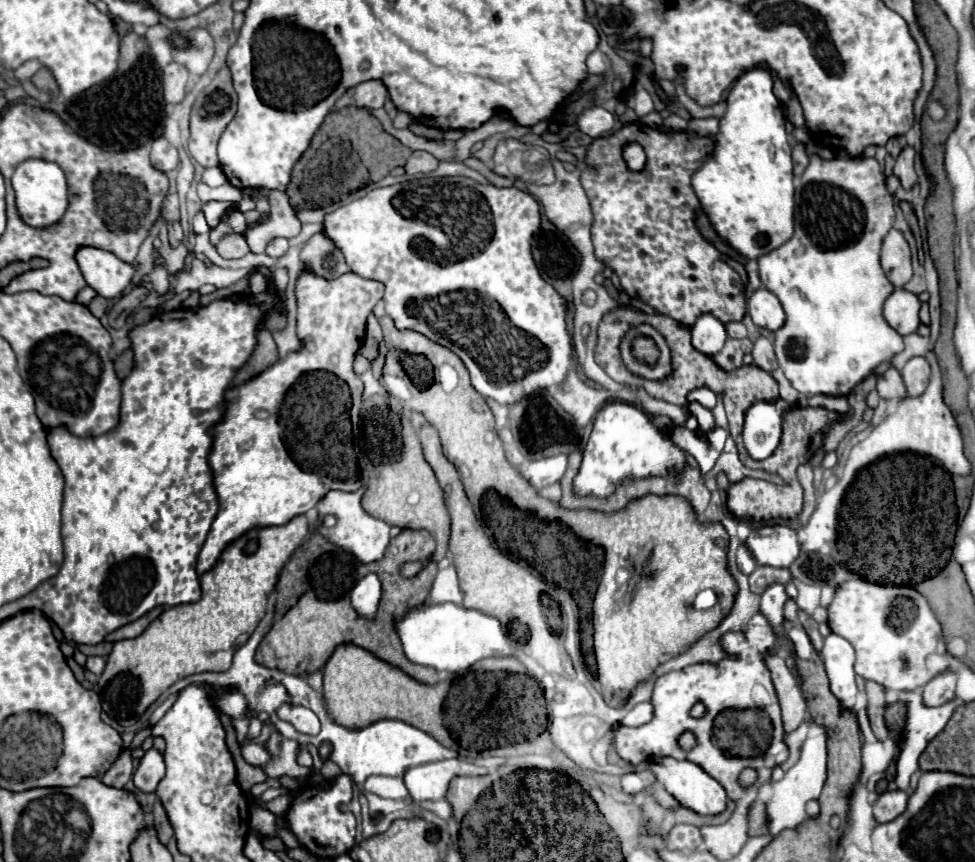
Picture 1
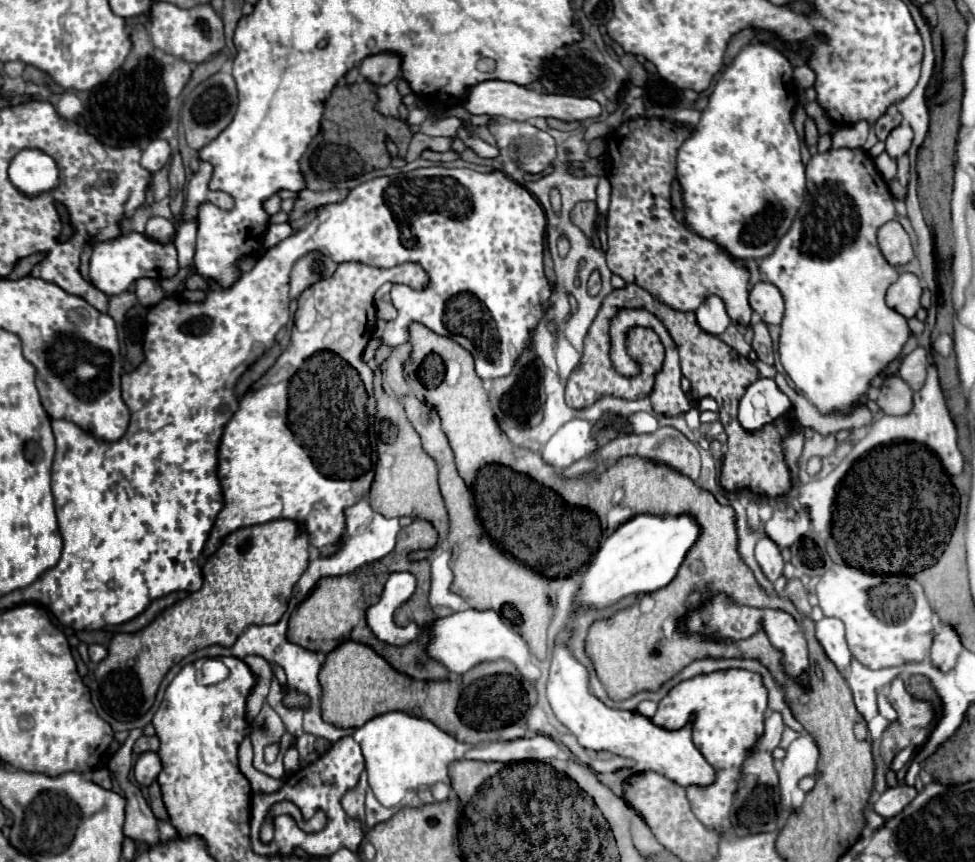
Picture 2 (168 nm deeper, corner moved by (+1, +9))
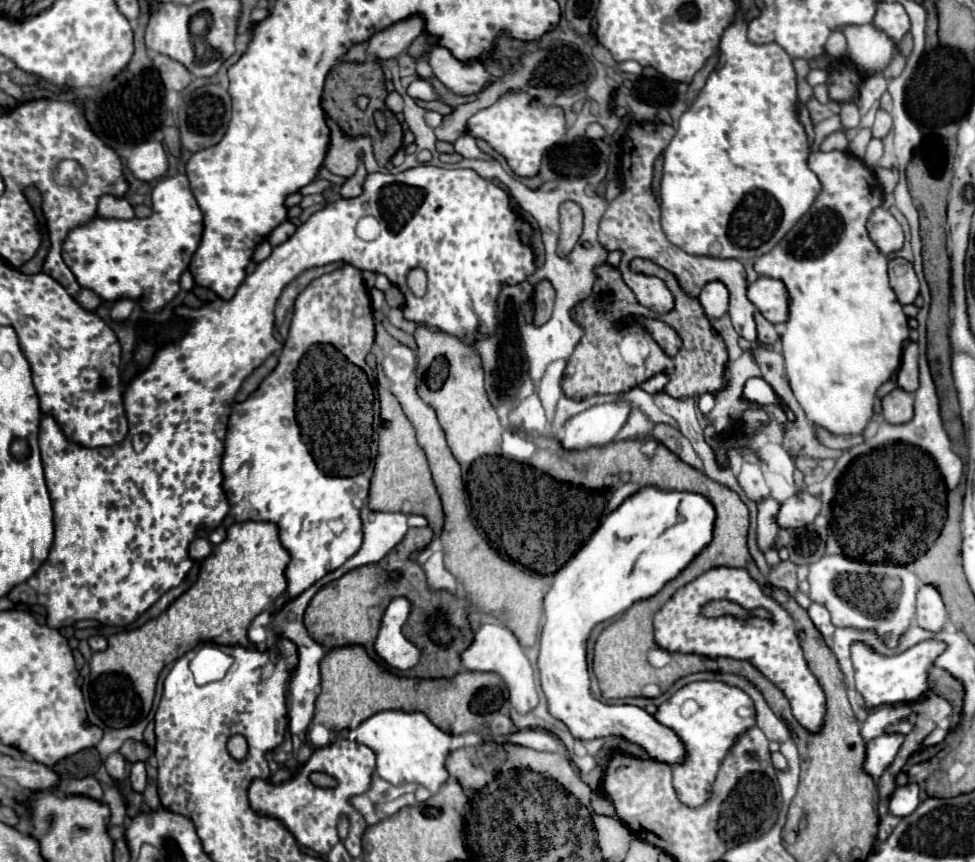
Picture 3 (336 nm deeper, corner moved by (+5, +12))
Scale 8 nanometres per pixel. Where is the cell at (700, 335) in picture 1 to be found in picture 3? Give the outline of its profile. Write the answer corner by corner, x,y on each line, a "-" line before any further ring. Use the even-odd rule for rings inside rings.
719,280
709,282
701,294
699,294
699,302
705,308
705,314
713,320
713,318
721,318
727,312
729,306
729,292
727,286

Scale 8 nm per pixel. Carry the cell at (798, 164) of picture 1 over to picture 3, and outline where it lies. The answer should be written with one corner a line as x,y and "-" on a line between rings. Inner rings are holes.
811,98
811,100
807,102
807,108
809,108
809,112
811,112
813,122
817,124
817,122
821,122
821,120
833,116
833,114
839,114
841,104
839,104
839,102
833,102
833,100
827,102
827,104
819,104
817,98

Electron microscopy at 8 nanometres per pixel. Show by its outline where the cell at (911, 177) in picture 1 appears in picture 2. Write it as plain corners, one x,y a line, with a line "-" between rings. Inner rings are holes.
899,125
897,129
891,131
891,135
885,141
887,155
891,159
899,159
901,155
905,155
909,151
911,141
913,141
913,129
907,127
907,125

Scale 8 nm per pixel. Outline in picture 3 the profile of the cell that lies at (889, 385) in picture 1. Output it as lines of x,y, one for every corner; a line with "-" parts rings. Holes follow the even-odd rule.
895,388
883,398
883,418
889,424
905,424
913,416
913,394

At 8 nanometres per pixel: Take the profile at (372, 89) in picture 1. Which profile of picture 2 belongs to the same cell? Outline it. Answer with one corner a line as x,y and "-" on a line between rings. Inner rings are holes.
391,53
371,55
359,65
359,73
377,87
387,85
399,75
399,57

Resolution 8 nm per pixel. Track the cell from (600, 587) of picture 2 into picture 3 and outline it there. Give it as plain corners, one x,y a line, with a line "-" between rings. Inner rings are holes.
645,486
613,510
591,540
555,574
555,582
543,600
545,626
539,644
539,672
549,712
565,722
575,738
623,736
643,746
651,758
667,764
675,764
685,756
679,736
643,708
609,706
591,696
587,638
599,622
615,618
631,604
655,596
683,572
711,542
713,522
715,508
705,496

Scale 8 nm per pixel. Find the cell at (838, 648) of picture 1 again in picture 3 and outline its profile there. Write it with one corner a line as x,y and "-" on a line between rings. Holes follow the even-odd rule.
811,602
811,606
809,606
807,612
809,612
809,618
813,620
813,624
817,626
817,630
825,638
831,638
831,634
835,632
835,626
831,624
831,616
829,616
827,608
823,604
819,604
819,602

